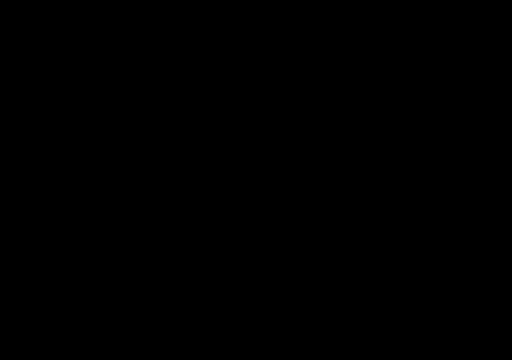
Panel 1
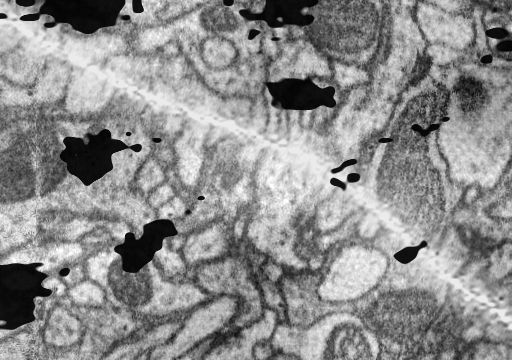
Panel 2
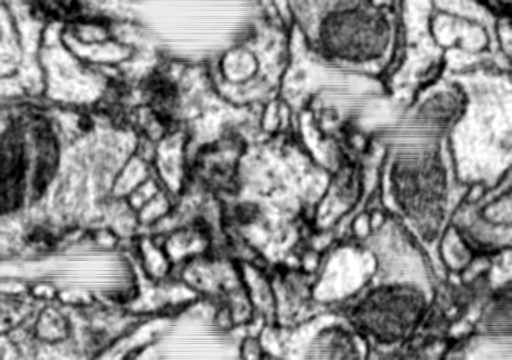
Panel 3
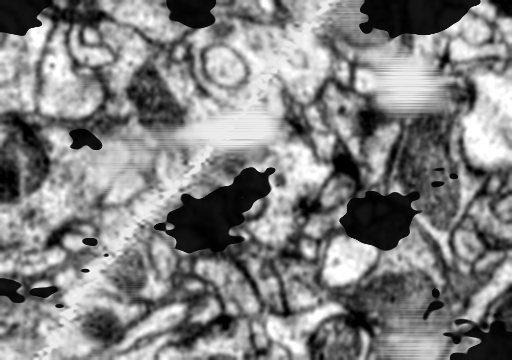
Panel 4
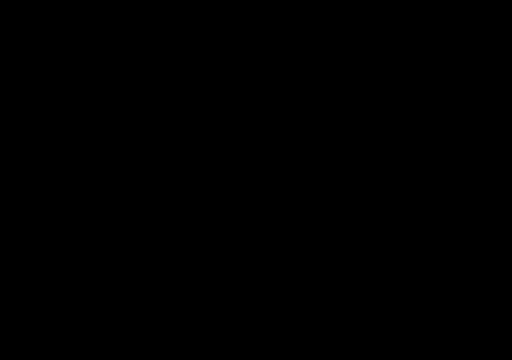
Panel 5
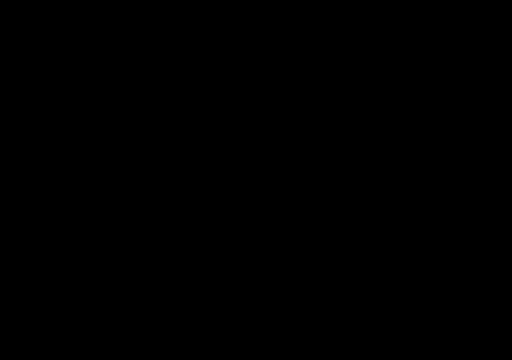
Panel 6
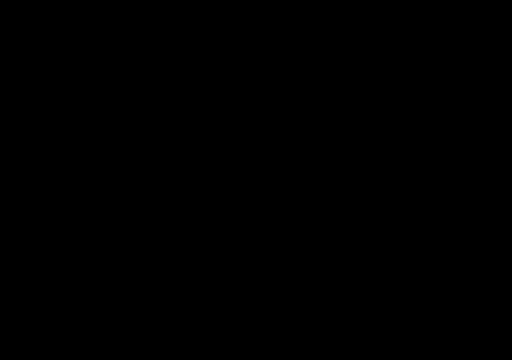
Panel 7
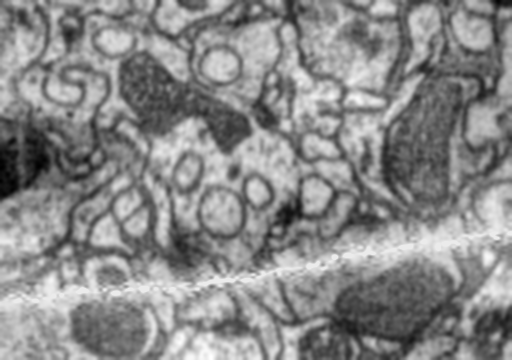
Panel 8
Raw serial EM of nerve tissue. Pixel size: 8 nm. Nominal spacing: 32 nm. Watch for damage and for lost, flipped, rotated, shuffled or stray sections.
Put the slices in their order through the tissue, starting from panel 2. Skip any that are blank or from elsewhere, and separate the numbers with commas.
2, 3, 4, 8

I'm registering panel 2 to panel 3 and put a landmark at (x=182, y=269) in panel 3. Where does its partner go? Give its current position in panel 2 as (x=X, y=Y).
(x=196, y=275)

